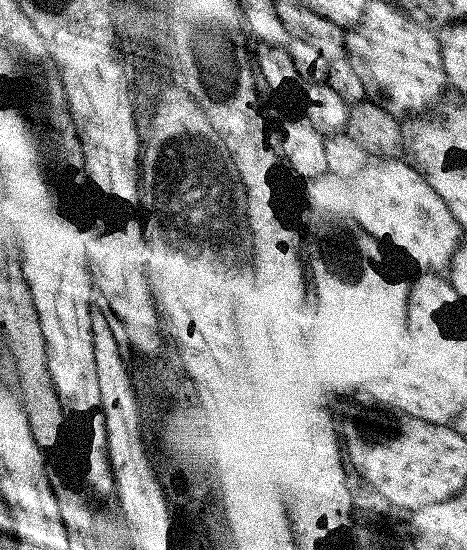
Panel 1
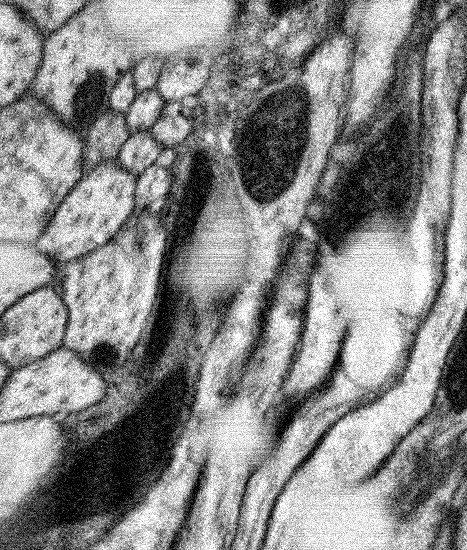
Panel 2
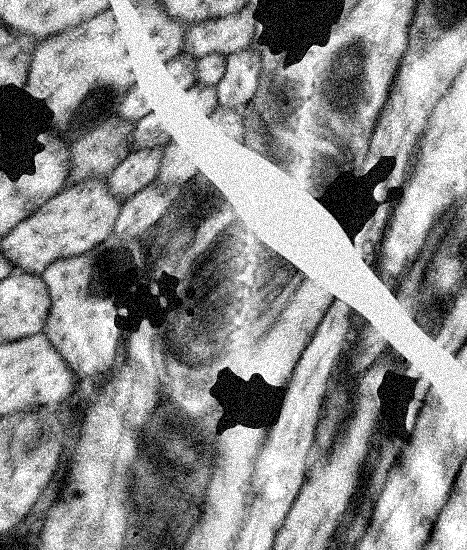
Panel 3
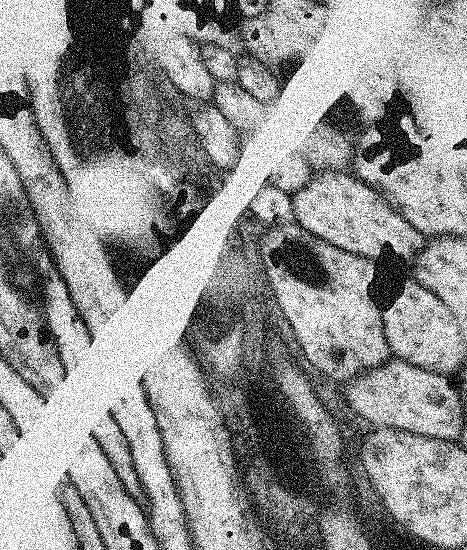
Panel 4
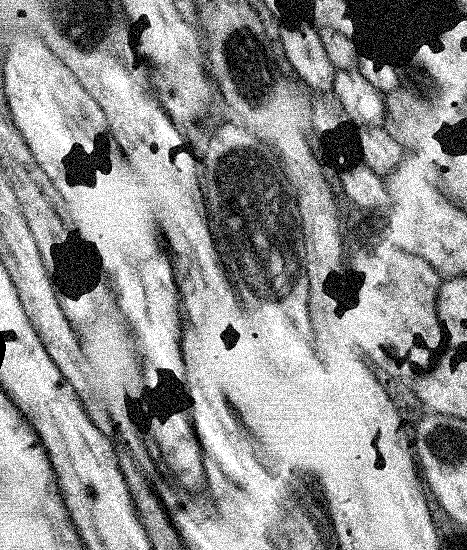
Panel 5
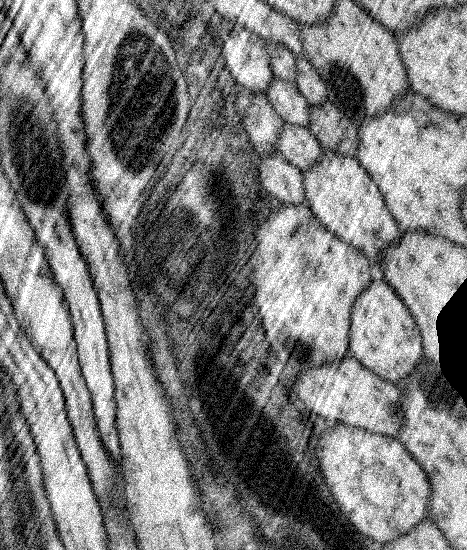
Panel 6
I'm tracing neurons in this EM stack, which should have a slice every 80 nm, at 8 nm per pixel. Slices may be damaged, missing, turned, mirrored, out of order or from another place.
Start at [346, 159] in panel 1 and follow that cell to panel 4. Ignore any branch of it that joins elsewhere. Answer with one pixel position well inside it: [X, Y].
[287, 170]

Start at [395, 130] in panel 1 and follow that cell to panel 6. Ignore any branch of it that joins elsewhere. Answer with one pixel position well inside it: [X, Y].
[334, 131]

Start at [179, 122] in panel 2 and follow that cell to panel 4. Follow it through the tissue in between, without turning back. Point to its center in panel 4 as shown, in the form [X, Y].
[218, 135]

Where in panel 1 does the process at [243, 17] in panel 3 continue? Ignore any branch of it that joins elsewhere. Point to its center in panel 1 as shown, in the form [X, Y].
[325, 36]

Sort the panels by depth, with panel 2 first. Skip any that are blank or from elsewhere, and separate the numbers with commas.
2, 6, 4, 3, 5, 1

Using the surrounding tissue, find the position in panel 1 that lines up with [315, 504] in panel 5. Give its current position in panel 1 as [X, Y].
[212, 471]

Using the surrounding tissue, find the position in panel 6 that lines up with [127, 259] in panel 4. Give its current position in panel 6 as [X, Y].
[144, 258]

